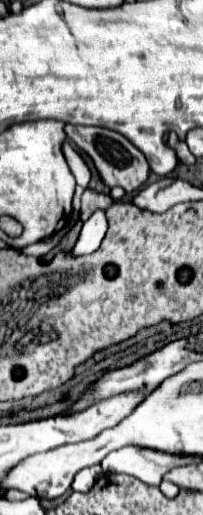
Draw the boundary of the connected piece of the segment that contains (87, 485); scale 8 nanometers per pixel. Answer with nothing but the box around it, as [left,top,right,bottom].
[71,465,101,493]

